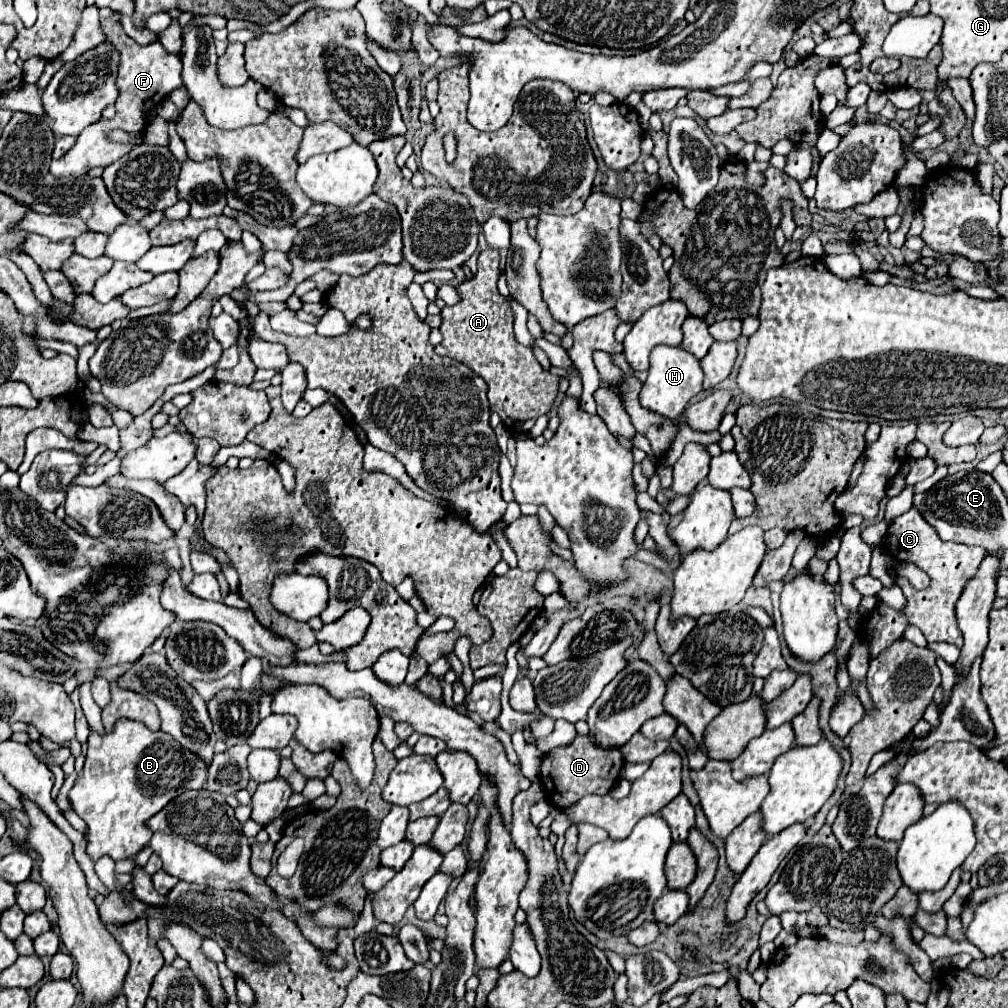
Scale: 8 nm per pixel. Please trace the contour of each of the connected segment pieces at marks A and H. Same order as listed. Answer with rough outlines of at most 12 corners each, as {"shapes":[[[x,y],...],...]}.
{"shapes":[[[498,252],[480,254],[462,300],[442,308],[436,354],[488,382],[490,410],[528,434],[560,376],[514,340],[496,288]],[[656,346],[640,404],[676,418],[702,390],[700,362]]]}

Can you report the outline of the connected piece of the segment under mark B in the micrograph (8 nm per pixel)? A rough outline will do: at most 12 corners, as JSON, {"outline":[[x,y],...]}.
{"outline":[[134,720],[90,734],[68,792],[94,862],[136,856],[144,822],[208,764]]}

